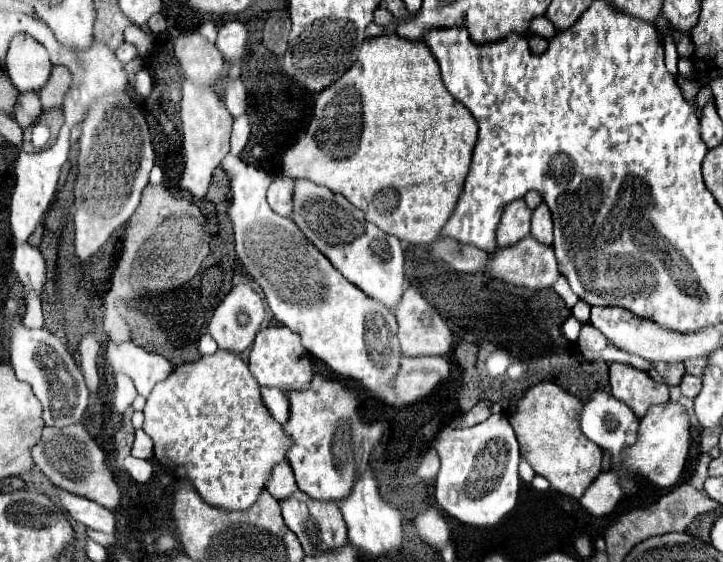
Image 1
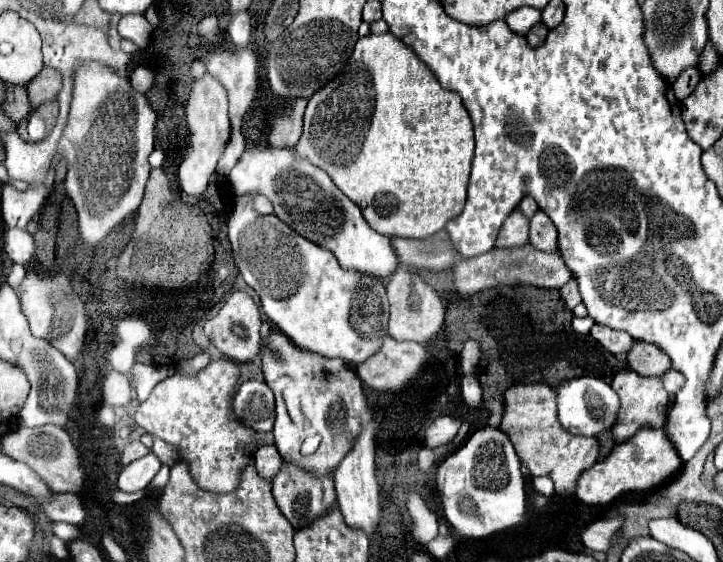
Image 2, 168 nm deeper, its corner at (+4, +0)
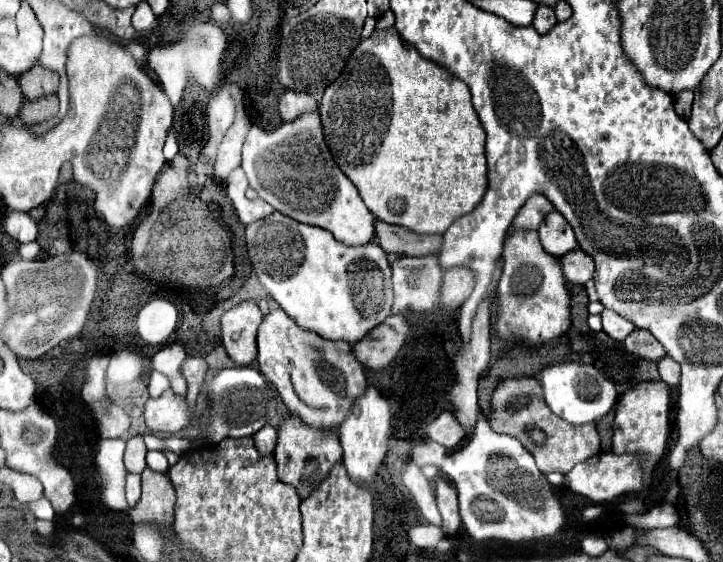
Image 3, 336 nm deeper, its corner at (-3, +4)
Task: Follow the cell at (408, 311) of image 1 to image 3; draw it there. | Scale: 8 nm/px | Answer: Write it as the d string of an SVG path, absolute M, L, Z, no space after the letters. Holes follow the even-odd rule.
M434 254L412 258L402 256L392 262L394 306L392 312L434 312L436 294L442 282L442 268Z

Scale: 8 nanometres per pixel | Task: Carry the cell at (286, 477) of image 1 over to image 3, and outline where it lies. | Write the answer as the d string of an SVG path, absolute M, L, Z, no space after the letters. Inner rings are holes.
M266 424L262 426L256 434L254 434L254 444L260 450L260 454L272 454L274 446L276 446L276 428Z

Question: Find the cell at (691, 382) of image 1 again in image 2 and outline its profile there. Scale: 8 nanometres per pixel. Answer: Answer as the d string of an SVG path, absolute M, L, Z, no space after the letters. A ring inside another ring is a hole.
M671 368L671 370L667 370L667 372L661 376L661 382L663 382L663 386L665 386L665 390L667 390L669 394L677 394L677 392L683 388L683 384L685 384L685 376Z

